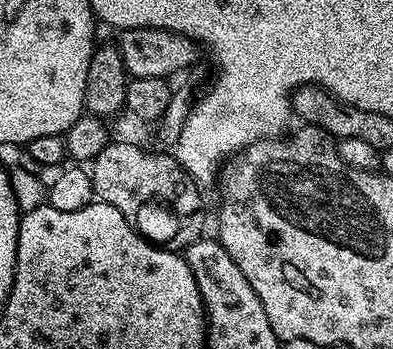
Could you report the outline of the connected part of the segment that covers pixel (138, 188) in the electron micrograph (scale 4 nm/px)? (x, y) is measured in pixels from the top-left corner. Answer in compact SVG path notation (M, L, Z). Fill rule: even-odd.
M111 140L94 157L88 172L95 198L116 207L129 225L137 226L149 208L162 211L174 225L192 220L202 209L199 186L186 174L177 156L171 154L149 153L130 141Z

